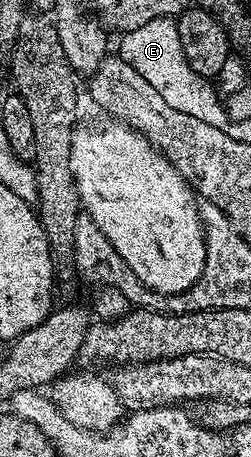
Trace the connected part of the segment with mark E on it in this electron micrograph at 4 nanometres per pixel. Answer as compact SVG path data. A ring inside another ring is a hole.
M175 17L150 20L150 24L129 30L121 38L124 39L120 42L119 57L124 58L134 72L139 72L147 80L166 99L166 104L178 108L178 112L186 112L197 120L203 120L205 124L214 124L214 128L219 130L229 129L228 111L215 85L209 79L198 76L198 72L190 68L186 52L182 52Z

